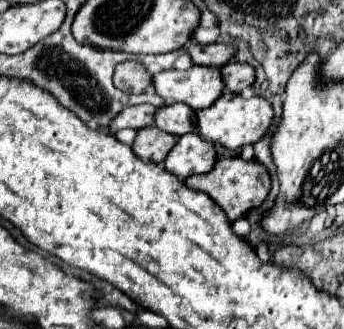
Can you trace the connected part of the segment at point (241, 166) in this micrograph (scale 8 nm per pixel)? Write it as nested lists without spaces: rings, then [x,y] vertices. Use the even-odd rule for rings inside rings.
[[[227,157],[227,159],[219,159],[213,167],[213,171],[209,171],[207,175],[191,175],[187,177],[185,185],[193,191],[203,191],[207,193],[227,215],[229,221],[237,221],[241,219],[249,209],[259,207],[269,191],[271,191],[271,177],[267,173],[267,169],[261,163],[253,163],[253,161],[243,161],[241,157]]]

